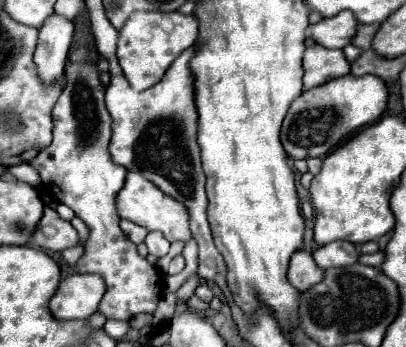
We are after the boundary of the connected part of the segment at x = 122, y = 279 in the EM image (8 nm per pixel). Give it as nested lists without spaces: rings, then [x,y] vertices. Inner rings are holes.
[[[82,28],[80,34],[88,40],[88,44],[78,42],[70,52],[70,66],[66,68],[66,86],[54,104],[52,120],[54,120],[54,140],[48,148],[44,148],[30,164],[38,170],[42,182],[52,188],[52,194],[58,202],[70,206],[78,218],[86,222],[90,228],[90,236],[84,244],[84,256],[78,260],[80,274],[100,274],[106,282],[106,294],[100,302],[100,312],[106,318],[130,320],[140,312],[154,312],[160,296],[160,272],[146,258],[136,252],[136,246],[122,234],[116,212],[116,192],[122,188],[126,178],[126,168],[112,162],[108,154],[110,142],[110,112],[104,106],[104,90],[106,86],[100,82],[98,66],[88,56],[88,48],[92,48],[92,28]]]

